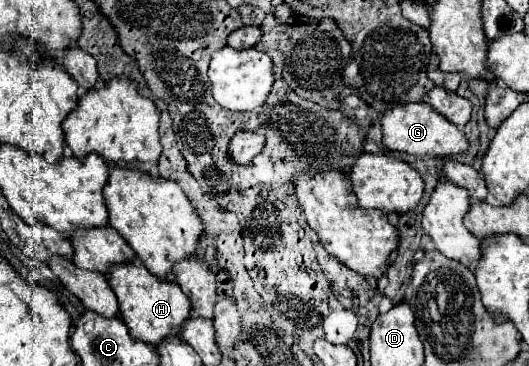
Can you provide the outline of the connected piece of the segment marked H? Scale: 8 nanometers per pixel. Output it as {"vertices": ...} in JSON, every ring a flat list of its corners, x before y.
{"vertices":[[139,264,113,266,109,274,109,284,117,294,119,314,121,314,121,320,127,324,131,338,141,340,153,348,171,334,179,336,181,326,191,316,191,302,179,290,179,286,167,280,159,282,159,278,155,278,149,270,145,270,145,266,139,266]]}

